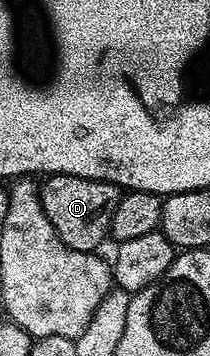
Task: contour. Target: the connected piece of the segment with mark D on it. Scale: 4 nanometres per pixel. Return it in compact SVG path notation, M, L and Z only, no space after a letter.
M61 174L51 175L43 180L46 181L41 181L40 191L44 214L48 214L48 222L52 222L58 237L72 246L72 250L93 252L101 249L102 239L110 236L112 214L122 200L123 189L103 180Z

